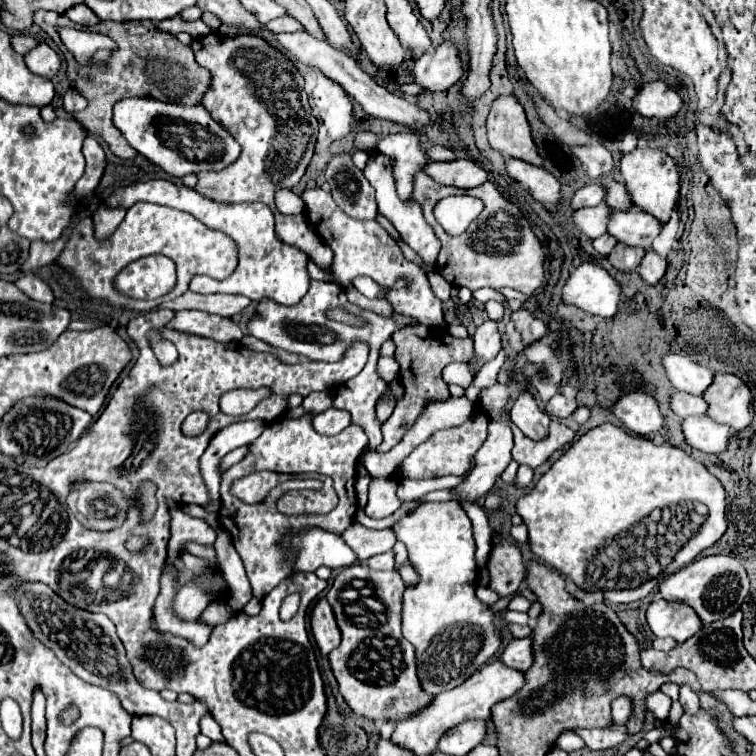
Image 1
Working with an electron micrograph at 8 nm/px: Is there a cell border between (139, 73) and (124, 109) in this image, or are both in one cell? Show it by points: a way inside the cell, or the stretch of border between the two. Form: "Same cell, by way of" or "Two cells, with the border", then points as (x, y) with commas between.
Two cells, with the border (137, 154), (137, 151), (130, 147), (126, 138), (113, 124), (114, 105), (123, 98), (151, 96), (160, 101), (185, 105)

